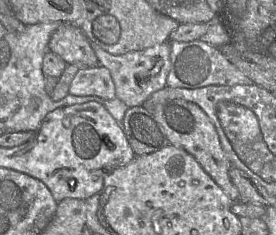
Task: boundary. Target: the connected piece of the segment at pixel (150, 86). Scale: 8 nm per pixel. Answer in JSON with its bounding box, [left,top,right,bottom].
[91,41,170,107]

